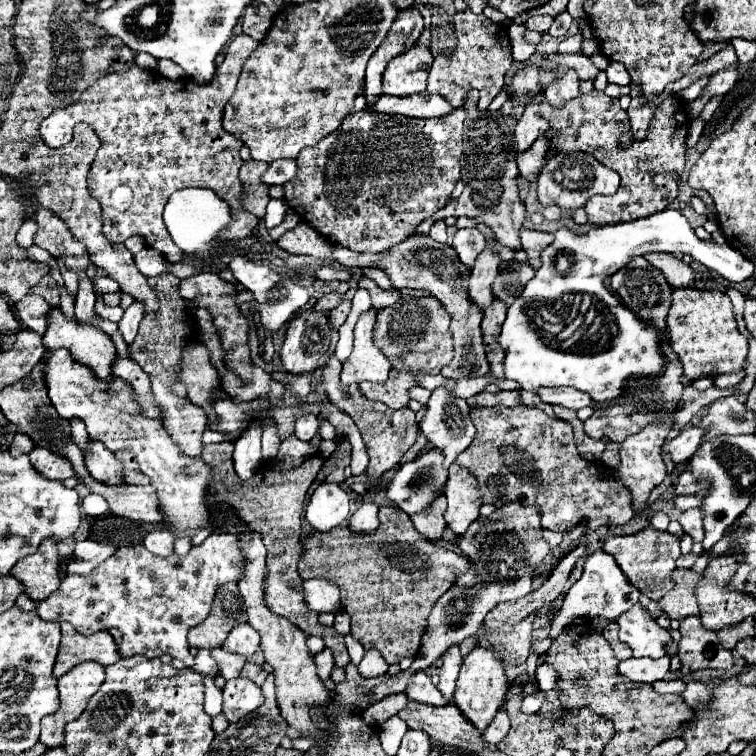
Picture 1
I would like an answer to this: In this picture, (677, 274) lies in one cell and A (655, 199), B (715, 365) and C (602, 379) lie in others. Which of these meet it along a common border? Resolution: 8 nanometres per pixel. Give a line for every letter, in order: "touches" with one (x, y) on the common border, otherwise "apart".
A: apart
B: touches (683, 287)
C: touches (659, 251)

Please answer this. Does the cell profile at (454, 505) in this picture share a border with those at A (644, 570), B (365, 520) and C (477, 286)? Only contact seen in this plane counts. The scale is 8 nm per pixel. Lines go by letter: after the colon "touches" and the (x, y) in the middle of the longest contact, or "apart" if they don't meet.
A: apart
B: apart
C: apart

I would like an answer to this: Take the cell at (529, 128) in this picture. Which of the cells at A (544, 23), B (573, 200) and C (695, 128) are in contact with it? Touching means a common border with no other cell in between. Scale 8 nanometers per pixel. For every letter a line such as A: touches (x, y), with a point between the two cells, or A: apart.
A: apart
B: apart
C: apart

